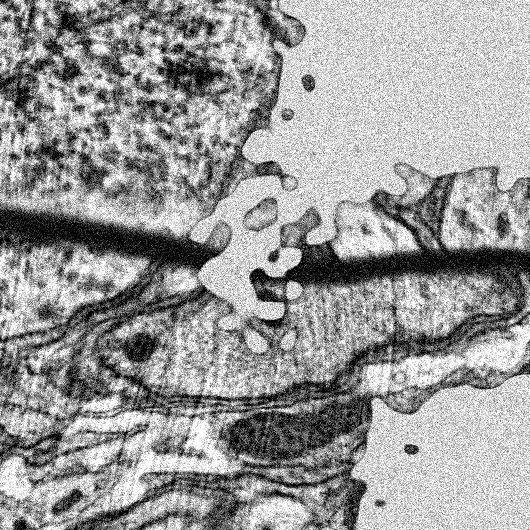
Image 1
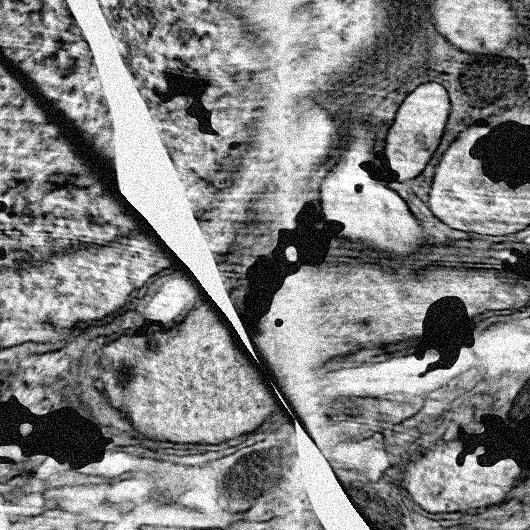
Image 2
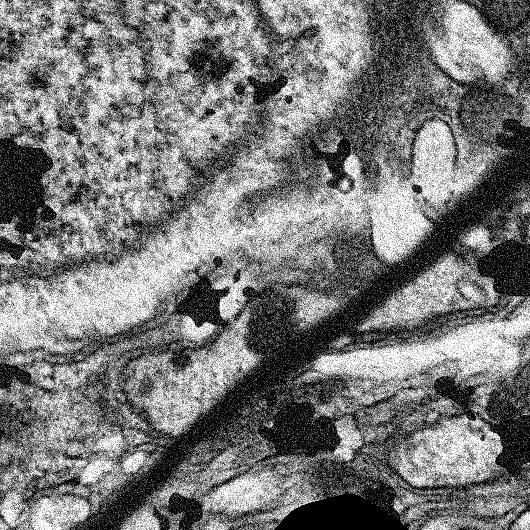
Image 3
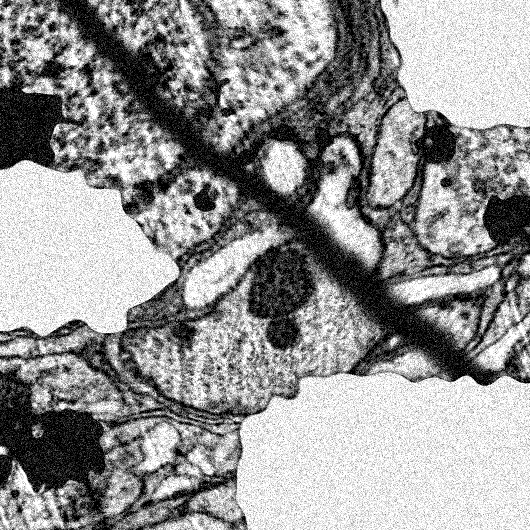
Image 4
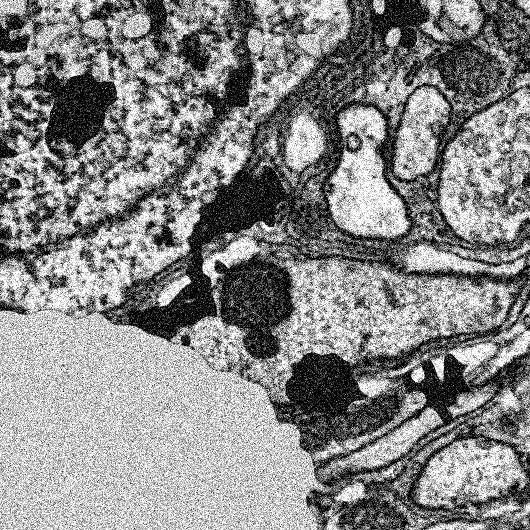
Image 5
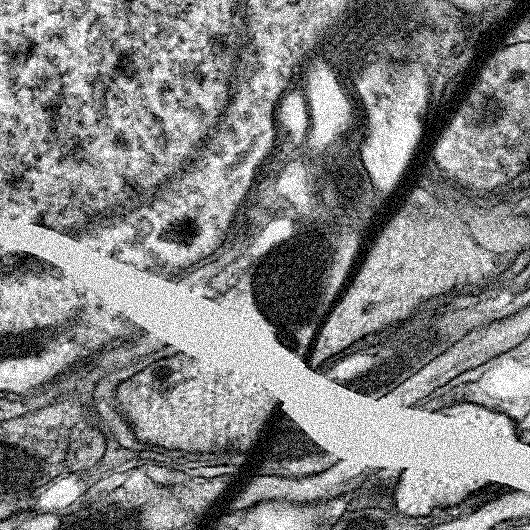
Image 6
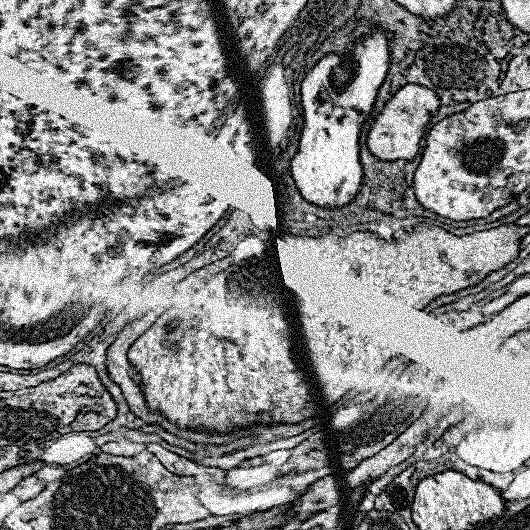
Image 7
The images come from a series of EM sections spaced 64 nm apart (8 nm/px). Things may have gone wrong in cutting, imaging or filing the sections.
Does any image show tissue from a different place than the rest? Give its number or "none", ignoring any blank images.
none

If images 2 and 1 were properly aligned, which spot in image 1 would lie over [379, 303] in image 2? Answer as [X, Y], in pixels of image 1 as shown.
[398, 288]

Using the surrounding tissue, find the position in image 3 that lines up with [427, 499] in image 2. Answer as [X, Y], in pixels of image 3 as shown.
[413, 475]

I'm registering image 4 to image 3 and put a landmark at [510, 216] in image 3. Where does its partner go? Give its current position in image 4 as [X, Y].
[528, 258]

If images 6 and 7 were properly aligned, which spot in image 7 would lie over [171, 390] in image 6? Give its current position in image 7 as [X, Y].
[178, 343]

